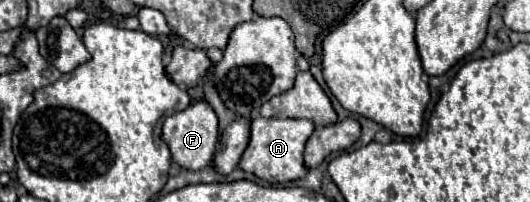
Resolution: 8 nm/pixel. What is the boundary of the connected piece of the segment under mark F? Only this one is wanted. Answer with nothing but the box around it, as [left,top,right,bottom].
[162,102,218,170]

